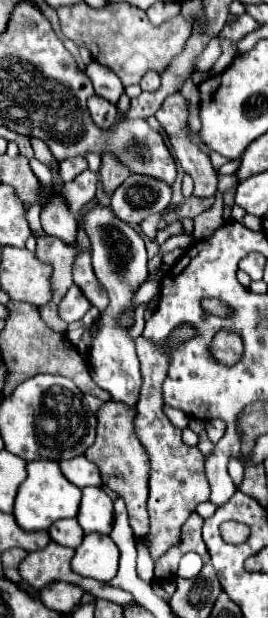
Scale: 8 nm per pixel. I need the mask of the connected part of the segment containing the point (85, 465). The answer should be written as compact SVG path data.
M79 455L75 459L67 459L67 461L59 463L59 467L61 467L61 473L77 487L87 487L87 485L99 487L101 485L99 469L83 455Z

